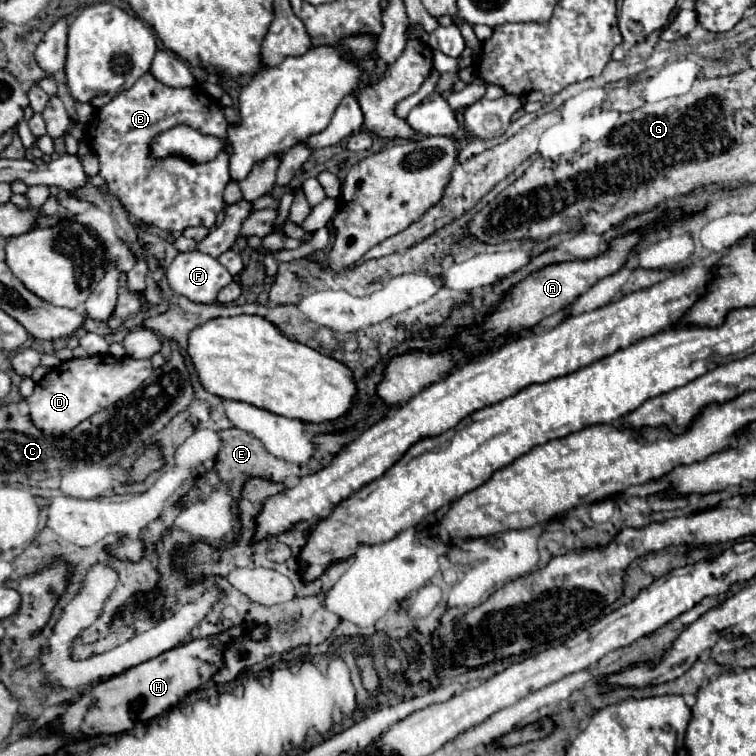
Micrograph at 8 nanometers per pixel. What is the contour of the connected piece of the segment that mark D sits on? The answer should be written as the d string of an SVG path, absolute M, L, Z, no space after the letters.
M105 354L67 360L57 368L51 368L35 386L35 392L27 398L31 406L31 420L37 428L43 428L43 432L47 434L69 432L85 418L129 396L133 390L141 386L143 380L151 376L151 372L153 368L149 360L135 360L129 356L113 358Z

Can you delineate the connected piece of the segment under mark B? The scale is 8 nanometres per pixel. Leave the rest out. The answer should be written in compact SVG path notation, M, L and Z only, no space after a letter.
M153 74L141 76L133 88L127 92L117 94L111 102L99 108L93 116L93 122L87 128L89 148L99 158L99 176L105 178L107 188L121 200L125 210L129 212L133 222L145 222L157 226L161 230L185 230L189 226L207 226L211 228L217 220L217 214L223 210L223 190L229 184L229 158L233 154L231 146L227 144L213 160L209 162L191 162L183 156L165 156L153 158L151 156L151 142L165 130L173 126L191 126L201 134L211 134L217 138L227 138L227 120L223 116L223 108L211 96L207 96L201 88L171 88L163 82L155 80Z

